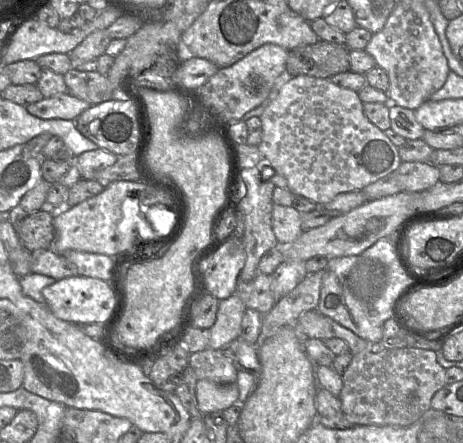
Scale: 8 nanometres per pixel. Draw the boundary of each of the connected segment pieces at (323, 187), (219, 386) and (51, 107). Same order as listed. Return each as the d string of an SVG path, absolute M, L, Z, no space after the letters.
M309 75L292 76L291 79L280 88L276 96L268 103L264 112L260 116L260 120L262 141L258 145L258 148L263 155L262 168L271 166L276 173L279 173L286 178L288 189L293 194L300 194L315 204L326 204L341 193L360 191L367 185L396 171L402 162L398 153L398 147L389 140L382 130L371 123L364 115L363 102L360 100L358 92L340 87L328 78L319 78Z
M207 379L196 383L198 409L203 414L223 411L233 405L239 398L237 381L233 383L216 383Z
M68 92L56 94L49 98L31 103L26 110L41 119L75 119L91 105Z

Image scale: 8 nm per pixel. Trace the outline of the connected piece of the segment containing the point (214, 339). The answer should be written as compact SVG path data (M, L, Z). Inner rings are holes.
M235 293L219 300L216 321L210 330L208 348L223 349L241 334L246 306Z

